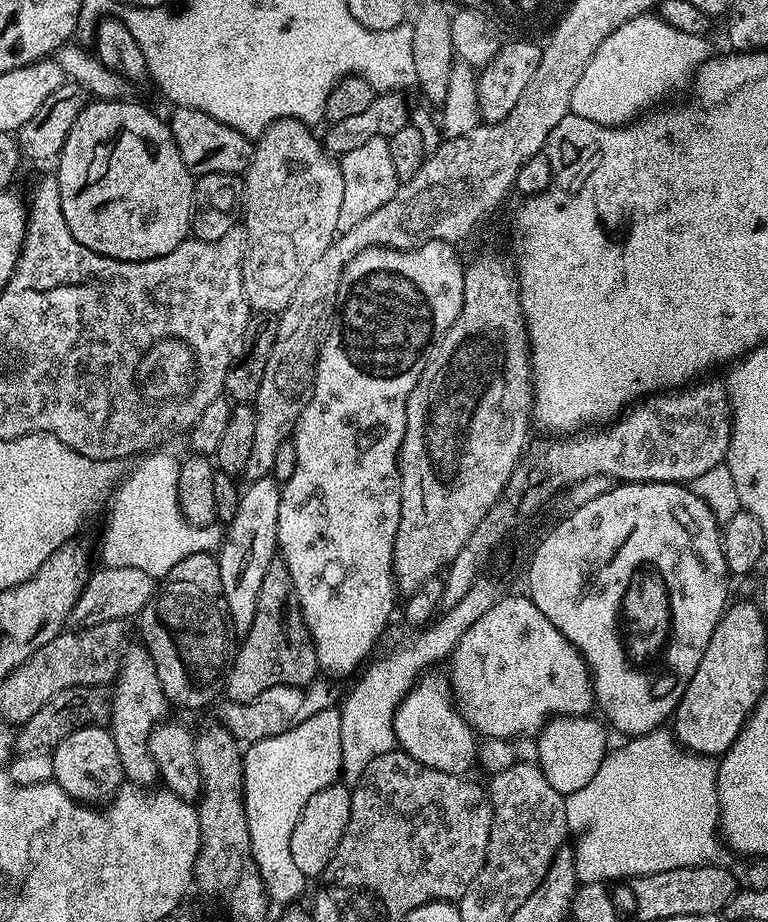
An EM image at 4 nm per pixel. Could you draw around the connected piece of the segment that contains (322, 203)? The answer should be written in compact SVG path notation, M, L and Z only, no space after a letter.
M275 120L273 124L265 128L264 132L255 141L252 149L252 161L242 173L244 181L244 203L242 205L242 227L248 235L248 249L244 252L244 273L242 274L242 286L246 290L249 309L256 314L279 314L294 298L294 290L298 290L298 282L302 282L306 270L310 270L313 262L318 262L322 254L332 245L332 241L338 235L338 213L342 211L342 174L339 163L326 151L321 137L315 136L309 125L300 120Z

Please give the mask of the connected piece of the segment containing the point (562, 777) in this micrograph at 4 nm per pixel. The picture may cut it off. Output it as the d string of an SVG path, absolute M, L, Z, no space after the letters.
M588 716L555 717L544 725L543 732L539 733L536 740L540 755L539 768L543 770L546 782L550 782L550 786L554 786L554 790L558 790L560 795L565 798L582 790L582 786L586 786L586 782L590 782L590 778L594 778L594 774L598 774L598 766L602 766L605 755L609 751L610 743L608 744L608 736L604 733L603 728L605 725L599 719L597 719L598 721L592 719Z

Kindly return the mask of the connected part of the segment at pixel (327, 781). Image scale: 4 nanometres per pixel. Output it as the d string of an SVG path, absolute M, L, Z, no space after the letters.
M335 707L321 708L306 722L274 738L248 744L243 753L252 859L264 878L264 890L273 905L291 905L304 892L306 878L290 855L290 834L294 834L294 822L298 822L298 814L302 814L302 806L310 802L310 797L341 779L341 727L340 713Z

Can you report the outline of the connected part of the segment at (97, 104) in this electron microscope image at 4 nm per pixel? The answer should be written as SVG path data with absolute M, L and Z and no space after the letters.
M128 98L119 100L93 99L85 104L82 114L78 114L74 126L70 126L70 134L60 151L54 175L58 182L62 214L66 218L66 226L70 226L70 234L74 234L74 238L78 238L78 242L82 242L82 246L86 246L103 256L119 260L149 260L150 258L158 258L162 254L170 254L189 235L192 226L194 177L189 172L186 162L182 162L182 154L174 142L172 131L168 129L167 123L163 119L160 121L150 109L143 108L140 104L131 104L130 101L131 99Z

